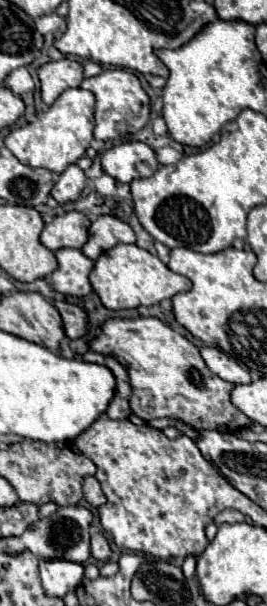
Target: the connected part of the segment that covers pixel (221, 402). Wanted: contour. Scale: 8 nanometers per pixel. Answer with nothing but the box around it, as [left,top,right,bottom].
[88,318,250,432]

